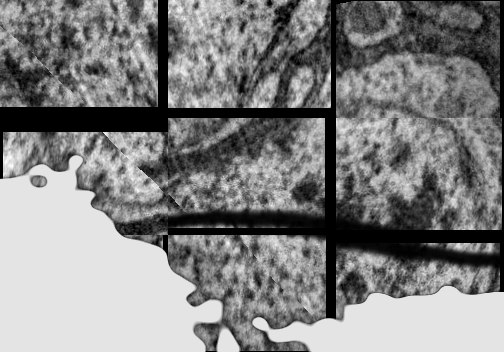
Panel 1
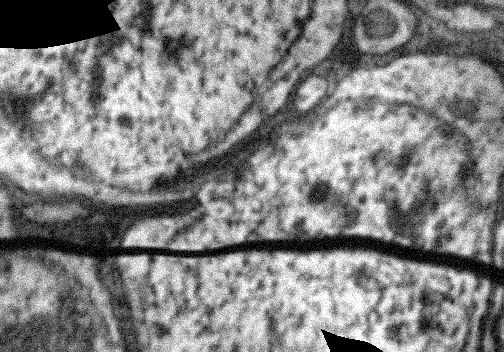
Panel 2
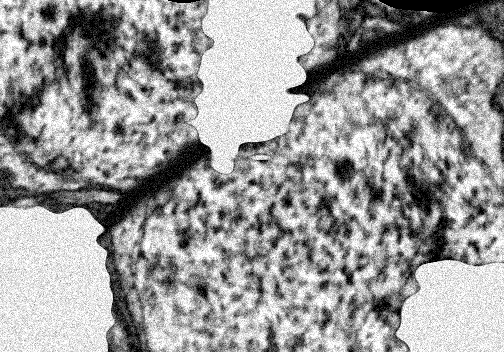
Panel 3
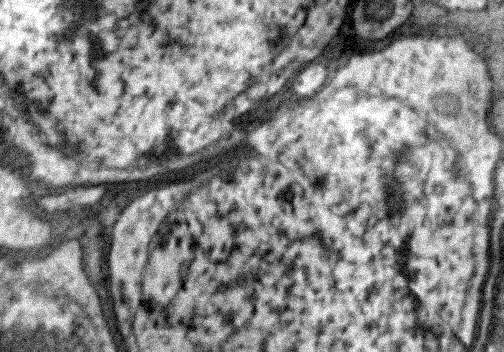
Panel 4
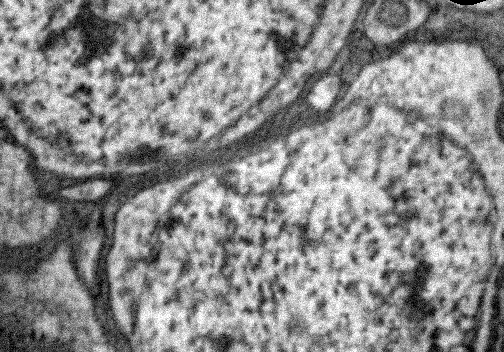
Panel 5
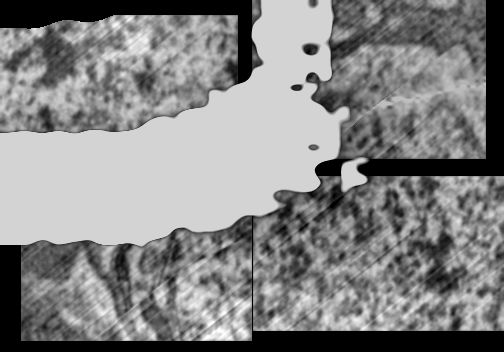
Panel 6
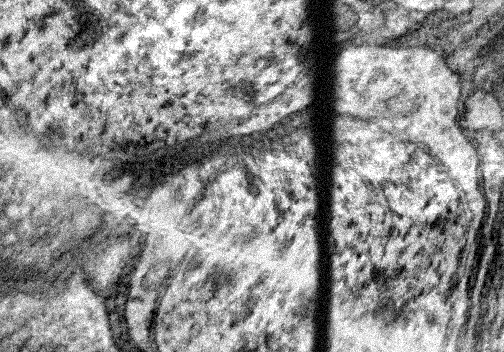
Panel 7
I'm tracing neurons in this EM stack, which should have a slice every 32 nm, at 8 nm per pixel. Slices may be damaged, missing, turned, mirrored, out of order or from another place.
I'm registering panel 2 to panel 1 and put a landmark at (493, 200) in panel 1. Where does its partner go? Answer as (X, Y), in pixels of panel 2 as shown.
(484, 209)

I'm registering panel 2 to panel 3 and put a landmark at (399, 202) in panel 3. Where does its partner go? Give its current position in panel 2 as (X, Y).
(372, 225)

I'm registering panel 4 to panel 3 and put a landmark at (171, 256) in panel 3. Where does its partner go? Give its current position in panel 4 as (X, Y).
(169, 295)

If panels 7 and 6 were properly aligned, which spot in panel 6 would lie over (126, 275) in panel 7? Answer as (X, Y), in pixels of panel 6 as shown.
(124, 262)

